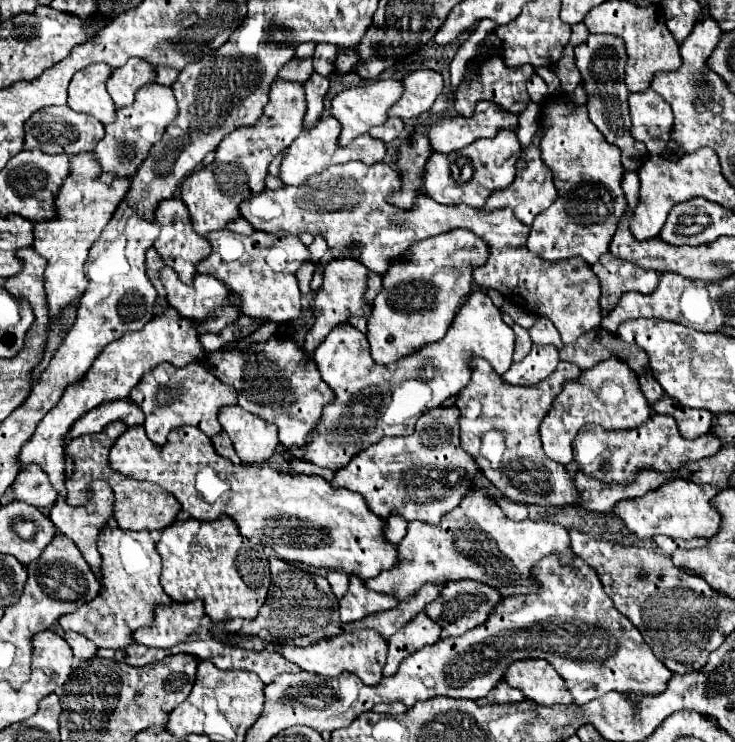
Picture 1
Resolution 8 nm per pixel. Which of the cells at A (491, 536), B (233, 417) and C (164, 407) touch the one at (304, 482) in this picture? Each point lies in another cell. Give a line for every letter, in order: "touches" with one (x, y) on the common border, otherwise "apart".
A: touches (388, 569)
B: touches (252, 464)
C: touches (172, 431)

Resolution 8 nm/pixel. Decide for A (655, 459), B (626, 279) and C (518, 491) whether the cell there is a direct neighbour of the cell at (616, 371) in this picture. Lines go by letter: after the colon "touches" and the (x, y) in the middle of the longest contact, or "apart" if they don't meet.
A: touches (641, 424)
B: apart
C: touches (545, 415)

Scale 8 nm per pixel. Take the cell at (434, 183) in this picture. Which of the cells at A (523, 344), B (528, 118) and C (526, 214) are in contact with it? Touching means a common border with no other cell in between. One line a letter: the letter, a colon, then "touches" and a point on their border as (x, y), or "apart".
A: apart
B: touches (518, 140)
C: touches (511, 182)

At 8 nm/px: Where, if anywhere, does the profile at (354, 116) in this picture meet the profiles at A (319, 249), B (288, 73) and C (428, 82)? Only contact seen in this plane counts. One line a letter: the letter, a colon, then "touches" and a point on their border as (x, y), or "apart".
A: apart
B: apart
C: touches (397, 100)

